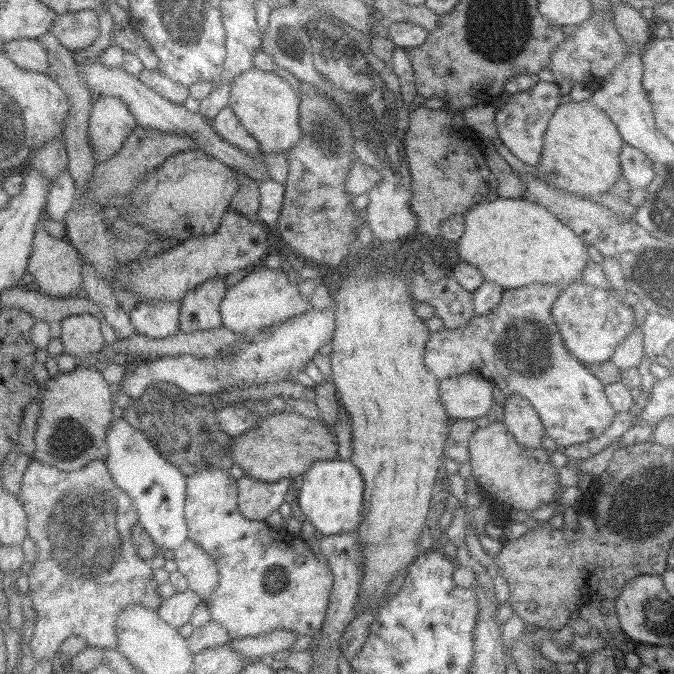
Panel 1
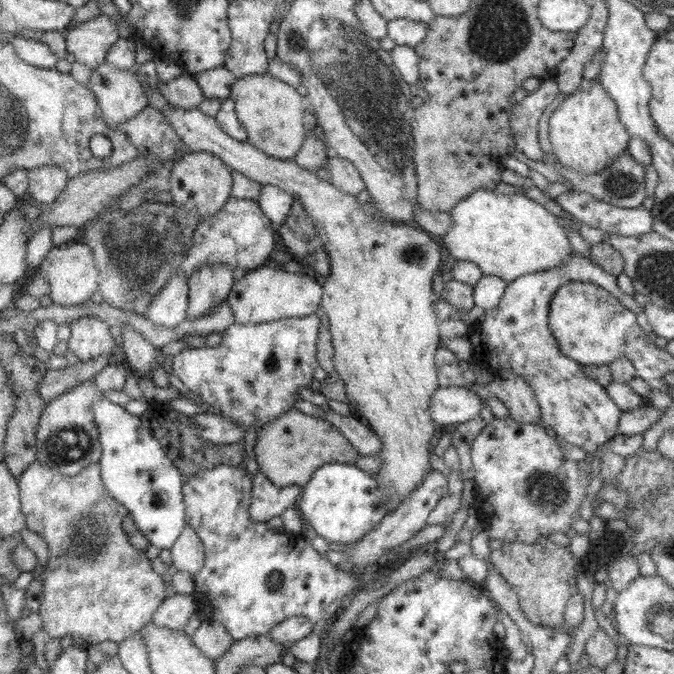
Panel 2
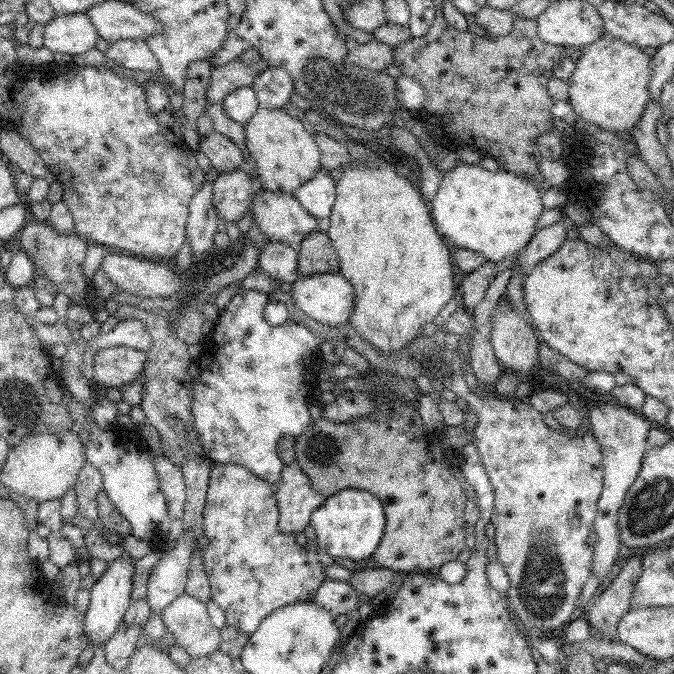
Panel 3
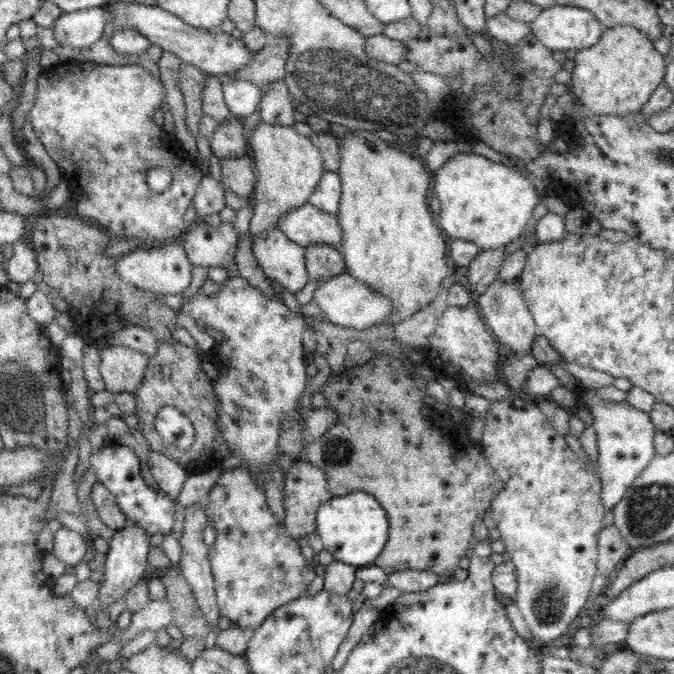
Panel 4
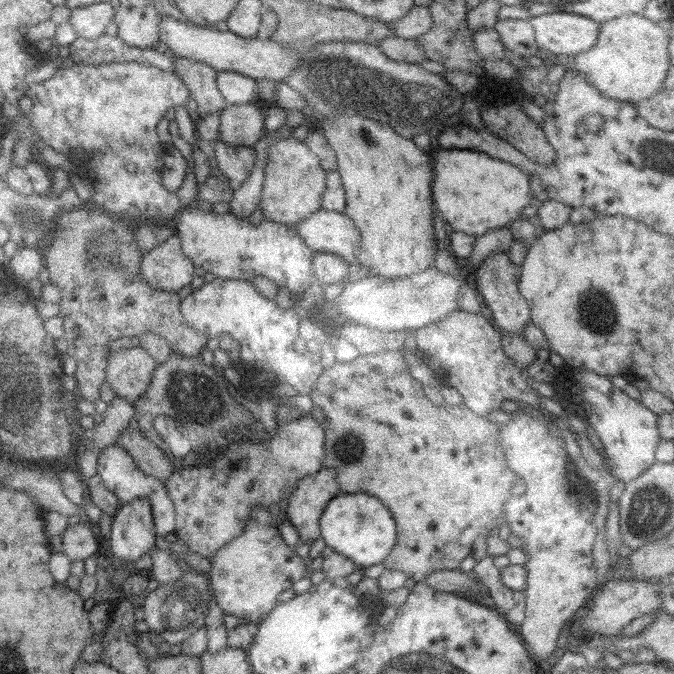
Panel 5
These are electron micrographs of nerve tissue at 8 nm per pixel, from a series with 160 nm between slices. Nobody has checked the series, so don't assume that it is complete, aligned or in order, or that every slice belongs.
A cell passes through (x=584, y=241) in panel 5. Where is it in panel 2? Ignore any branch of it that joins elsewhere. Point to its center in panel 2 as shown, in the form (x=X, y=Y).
(x=591, y=326)

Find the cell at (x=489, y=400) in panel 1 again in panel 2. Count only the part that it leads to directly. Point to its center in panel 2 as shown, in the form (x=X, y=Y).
(x=450, y=406)

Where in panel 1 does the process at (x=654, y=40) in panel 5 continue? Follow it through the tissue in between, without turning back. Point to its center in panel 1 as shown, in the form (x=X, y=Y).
(x=581, y=157)

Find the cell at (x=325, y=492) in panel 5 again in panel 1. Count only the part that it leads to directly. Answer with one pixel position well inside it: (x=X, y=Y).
(x=256, y=500)

